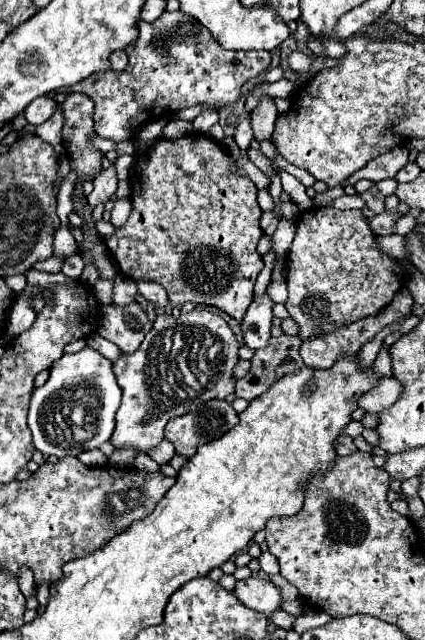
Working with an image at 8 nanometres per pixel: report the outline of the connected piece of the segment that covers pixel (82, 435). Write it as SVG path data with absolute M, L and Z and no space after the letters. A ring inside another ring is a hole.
M84 348L76 354L64 354L56 364L50 368L50 378L44 386L36 388L30 398L30 412L28 412L28 428L32 432L32 444L42 454L50 456L78 456L80 450L92 450L104 444L114 430L114 414L120 406L120 386L112 374L112 362L104 358L100 352L92 348Z

